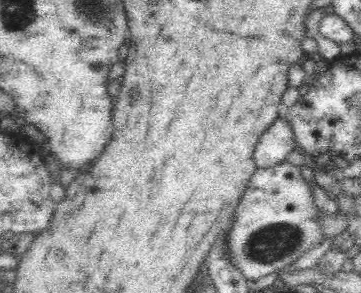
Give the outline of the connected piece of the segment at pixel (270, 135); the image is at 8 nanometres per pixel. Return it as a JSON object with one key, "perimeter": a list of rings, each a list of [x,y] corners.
{"perimeter":[[[278,117],[260,136],[253,160],[258,168],[264,169],[284,161],[296,149],[292,128],[284,118]]]}

